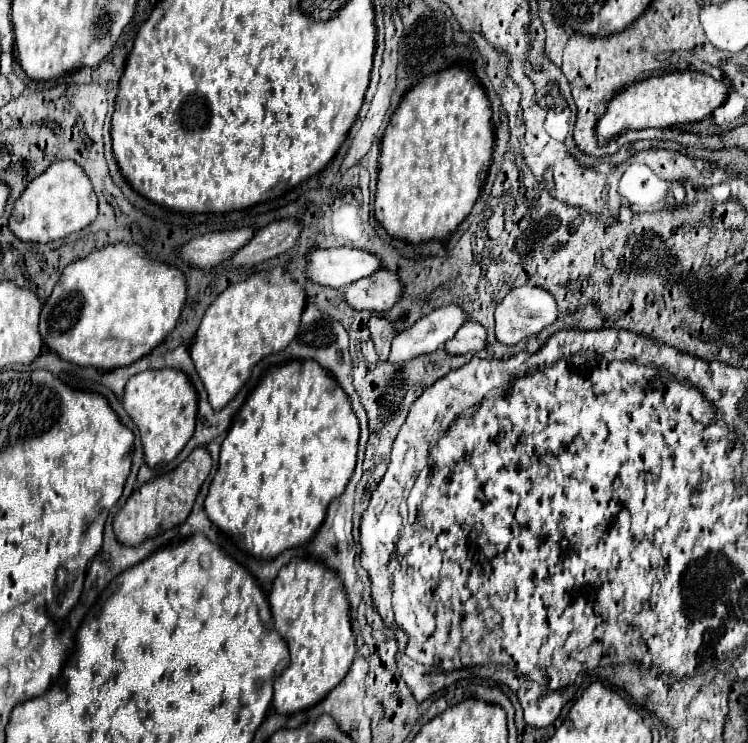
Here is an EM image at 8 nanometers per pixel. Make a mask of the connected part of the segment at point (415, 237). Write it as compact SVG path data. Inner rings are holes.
M448 67L428 75L404 95L382 137L376 187L376 219L392 237L412 243L448 239L450 233L472 211L472 205L476 203L486 183L492 161L492 147L494 127L490 101L476 75L464 67Z

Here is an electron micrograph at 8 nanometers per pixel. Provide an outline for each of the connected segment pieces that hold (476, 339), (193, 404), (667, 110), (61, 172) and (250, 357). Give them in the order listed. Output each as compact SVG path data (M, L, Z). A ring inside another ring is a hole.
M468 321L464 323L464 327L460 327L454 335L454 339L450 339L444 349L452 355L464 355L464 353L478 353L486 347L486 329L476 323L476 321Z
M146 369L126 383L124 409L134 421L140 431L144 459L148 467L156 467L158 463L172 461L184 449L184 429L186 429L186 443L194 433L196 413L198 413L198 395L188 379L178 369Z
M672 71L660 77L648 77L626 89L622 89L606 107L606 113L596 125L598 143L604 145L610 139L632 131L650 127L672 127L682 123L694 123L710 117L720 105L724 105L730 93L730 83L726 79L716 81L712 75L702 71Z
M54 161L20 195L10 217L10 231L22 241L50 243L88 227L98 217L98 199L84 169L74 161Z
M270 269L270 271L260 271L246 281L230 285L226 291L222 291L214 303L206 309L202 323L198 327L198 333L194 337L194 343L190 347L190 355L194 361L194 367L206 387L210 405L214 411L220 411L232 397L240 391L240 387L246 383L250 377L252 367L266 355L278 353L288 343L296 337L298 327L300 327L300 315L306 307L306 291L304 287L288 273L282 269Z

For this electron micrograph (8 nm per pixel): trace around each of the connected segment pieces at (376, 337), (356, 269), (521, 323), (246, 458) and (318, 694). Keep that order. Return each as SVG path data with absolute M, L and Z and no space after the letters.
M372 317L368 321L368 329L370 329L370 335L372 335L372 341L376 345L376 351L378 351L378 357L382 361L388 359L388 353L390 353L390 347L392 347L392 339L396 335L396 329L394 329L394 323L384 319L384 317Z
M336 247L312 251L306 277L328 287L348 287L350 283L372 277L380 269L384 269L384 265L376 255L360 249Z
M536 285L514 289L496 307L496 339L504 345L514 345L514 343L526 339L528 335L538 335L542 329L556 323L558 313L560 313L558 305L548 291L544 291Z
M300 359L268 367L222 443L220 465L204 501L208 519L258 559L274 559L286 549L304 545L322 525L330 501L344 493L354 473L358 431L350 399L316 361Z
M292 559L284 565L268 595L274 627L282 633L290 647L290 665L274 681L274 701L278 713L292 715L304 711L324 695L344 675L356 655L356 641L350 621L350 603L342 579L322 561Z

